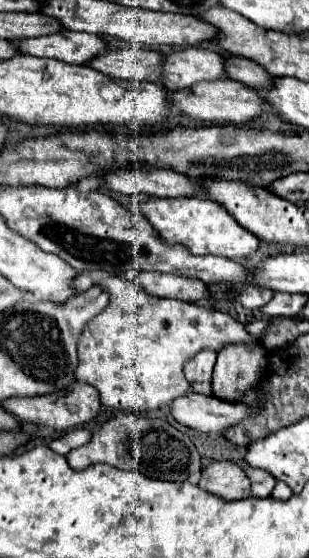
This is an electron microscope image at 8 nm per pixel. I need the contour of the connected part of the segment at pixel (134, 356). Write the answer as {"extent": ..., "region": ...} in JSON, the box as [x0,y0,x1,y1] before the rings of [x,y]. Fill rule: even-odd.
{"extent":[76,275,260,413],"region":[[[108,275],[104,279],[94,281],[94,285],[102,287],[110,295],[110,303],[106,311],[98,313],[84,329],[78,343],[78,369],[76,379],[80,383],[88,383],[98,389],[102,405],[110,409],[130,409],[138,413],[150,413],[164,405],[170,405],[172,399],[188,395],[190,381],[184,379],[184,361],[192,359],[202,349],[212,349],[218,353],[218,347],[226,343],[260,343],[260,337],[248,333],[246,325],[234,319],[228,313],[204,309],[194,303],[176,301],[176,299],[160,299],[152,297],[136,281],[128,281],[120,275]]]}

